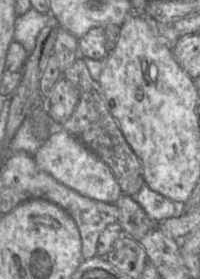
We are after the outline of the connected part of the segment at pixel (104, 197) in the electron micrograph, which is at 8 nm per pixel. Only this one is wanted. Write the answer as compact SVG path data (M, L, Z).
M56 127L33 154L38 168L51 175L61 184L93 200L115 203L123 194L110 168L91 150Z

